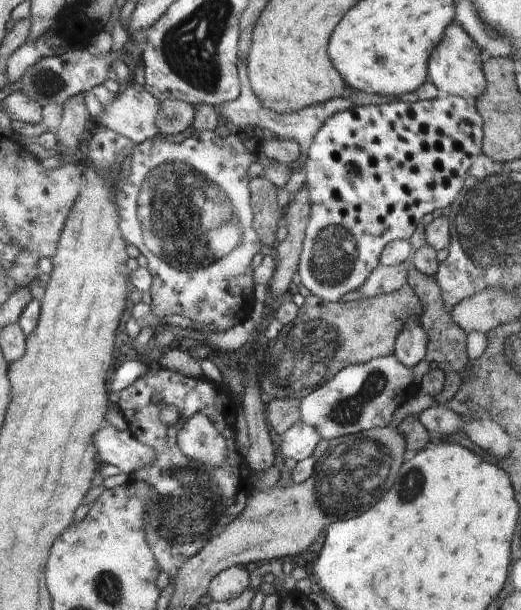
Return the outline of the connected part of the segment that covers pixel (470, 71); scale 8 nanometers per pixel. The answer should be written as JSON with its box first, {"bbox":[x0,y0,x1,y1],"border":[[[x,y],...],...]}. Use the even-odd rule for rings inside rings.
{"bbox":[427,22,487,99],"border":[[[452,22],[446,27],[442,41],[430,54],[427,79],[432,81],[443,95],[452,94],[464,99],[480,97],[487,84],[480,54],[480,46],[458,23]]]}

